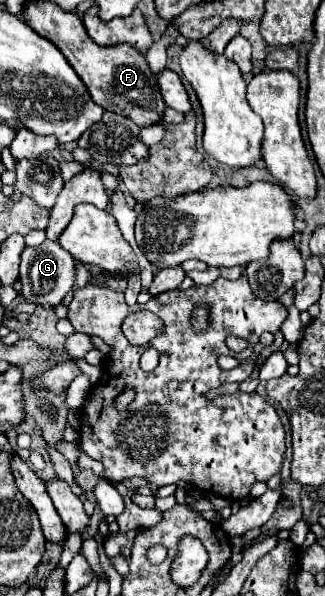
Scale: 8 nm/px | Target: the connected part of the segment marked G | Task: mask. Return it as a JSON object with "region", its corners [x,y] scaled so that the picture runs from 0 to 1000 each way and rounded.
{"region":[[[145,401],[114,414],[77,414],[65,424],[65,455],[58,455],[58,465],[71,471],[65,495],[95,508],[114,512],[157,508],[163,515],[175,515],[194,505],[194,498],[225,485],[231,445],[237,438],[175,404]]]}

